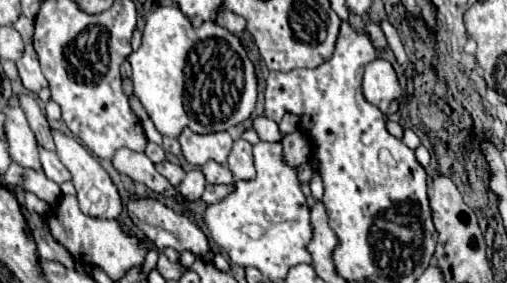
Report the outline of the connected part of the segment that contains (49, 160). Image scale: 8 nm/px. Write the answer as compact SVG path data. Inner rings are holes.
M39 148L39 158L41 158L41 166L43 166L43 172L49 180L57 182L57 184L63 184L67 180L71 180L69 172L65 172L65 166L61 164L61 160L57 160L57 154L51 152L51 150L45 150L45 148Z

